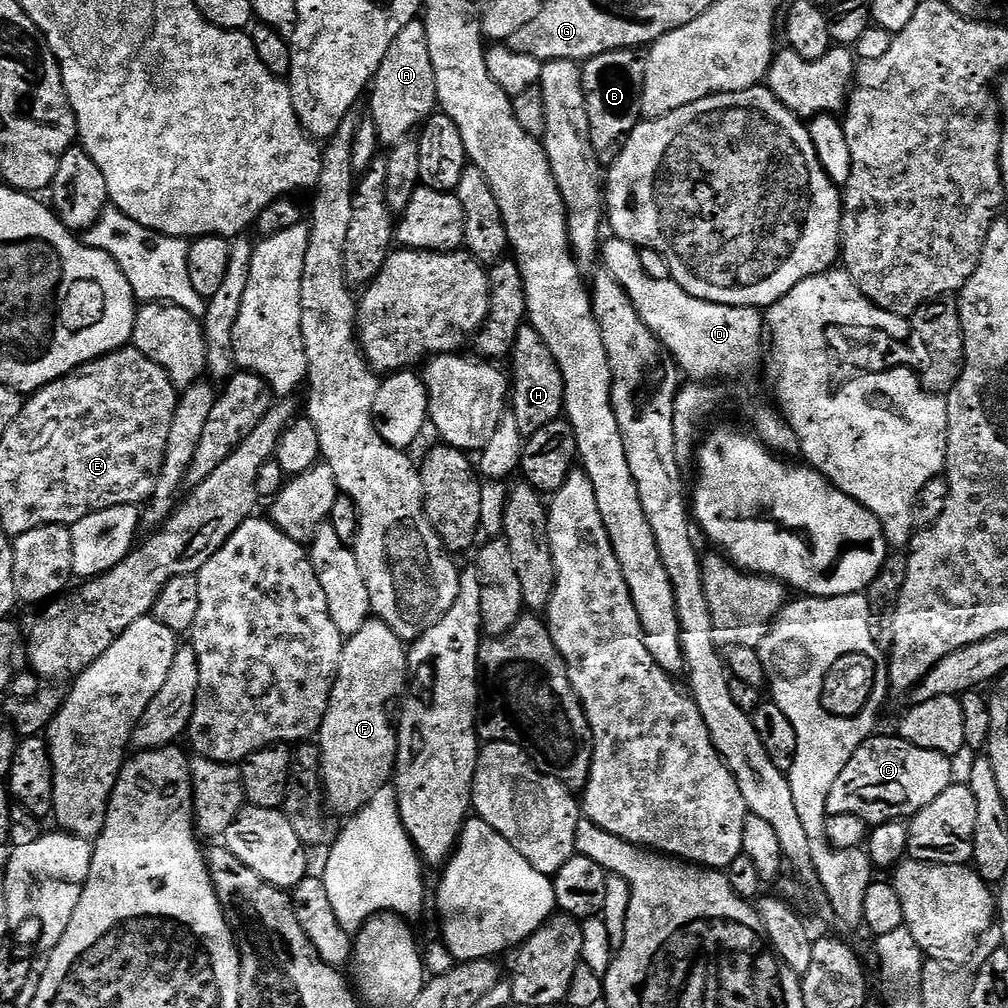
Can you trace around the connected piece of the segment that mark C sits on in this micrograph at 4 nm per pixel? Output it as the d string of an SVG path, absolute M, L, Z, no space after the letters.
M873 735L838 774L827 799L829 816L854 814L870 826L909 819L934 802L954 782L953 759L940 751L914 747L897 735Z

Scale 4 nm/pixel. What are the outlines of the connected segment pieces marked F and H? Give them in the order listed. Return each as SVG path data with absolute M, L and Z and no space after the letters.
M368 618L344 641L332 697L318 733L324 795L337 817L355 816L378 789L389 783L396 766L394 705L410 683L408 648L396 632L393 625Z
M530 326L518 330L516 347L510 353L511 359L510 374L513 380L510 384L510 414L518 422L518 430L527 438L542 430L542 426L561 419L564 410L564 383L554 354L538 330Z

